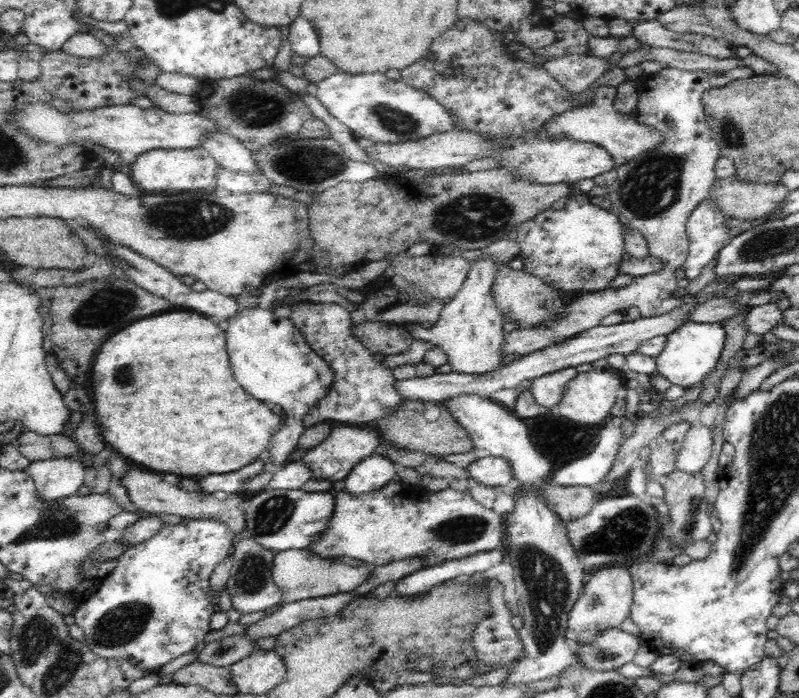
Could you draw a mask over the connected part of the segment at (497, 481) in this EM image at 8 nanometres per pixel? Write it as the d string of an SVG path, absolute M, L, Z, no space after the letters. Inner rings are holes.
M506 458L477 459L467 468L472 479L472 483L490 488L507 486L514 478L511 463Z

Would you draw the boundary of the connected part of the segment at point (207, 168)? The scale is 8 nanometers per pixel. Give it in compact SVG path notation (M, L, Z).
M200 146L192 150L156 149L139 154L136 161L128 165L128 175L134 184L145 191L172 191L172 193L187 190L204 190L216 188L216 173L220 169L217 160Z

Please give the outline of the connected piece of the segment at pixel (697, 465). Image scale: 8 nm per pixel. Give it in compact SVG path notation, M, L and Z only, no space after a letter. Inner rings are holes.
M694 424L684 436L676 460L676 470L686 474L699 474L710 460L713 445L709 426Z

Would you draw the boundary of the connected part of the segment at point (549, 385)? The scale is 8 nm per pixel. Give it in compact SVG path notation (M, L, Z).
M570 367L535 378L531 384L533 400L549 409L556 406L562 400L568 381L577 374L575 367Z

